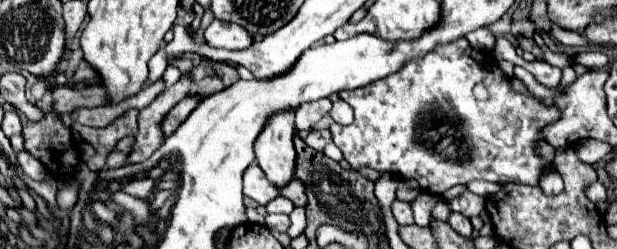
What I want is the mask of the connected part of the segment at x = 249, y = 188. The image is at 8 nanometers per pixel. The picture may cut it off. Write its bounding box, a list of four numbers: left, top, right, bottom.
[244,162,280,206]

